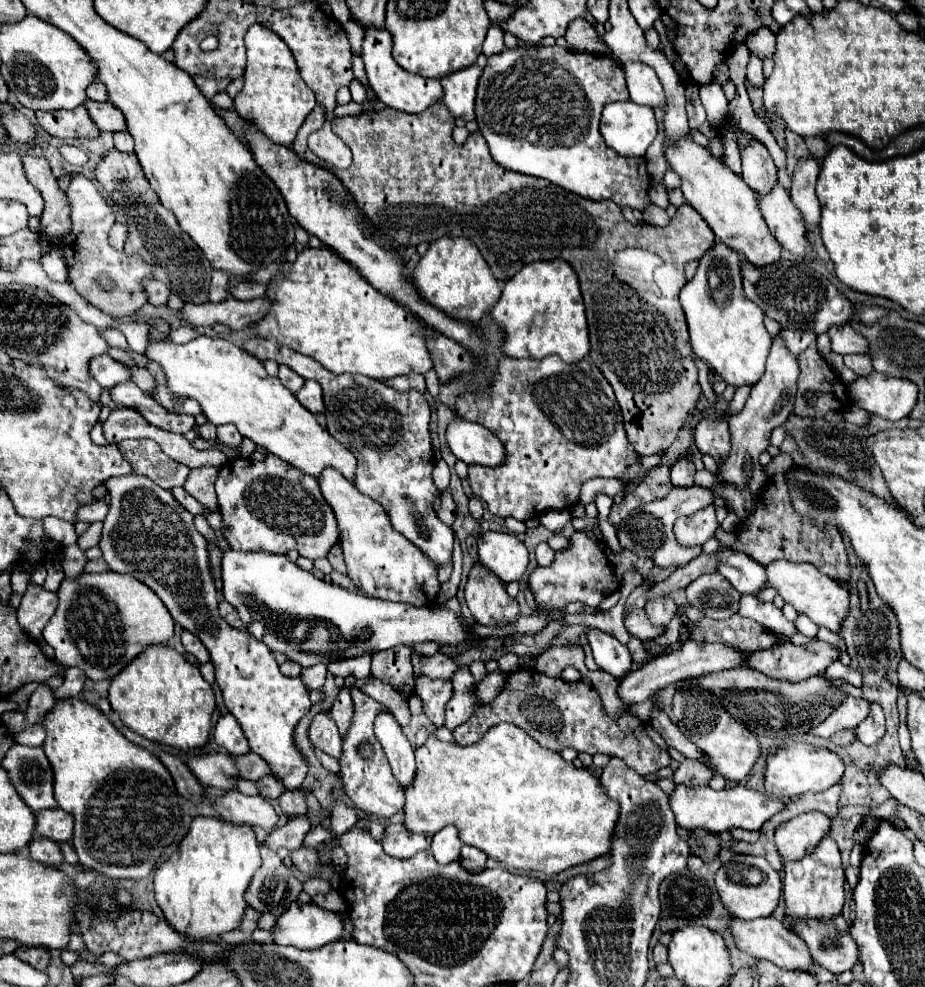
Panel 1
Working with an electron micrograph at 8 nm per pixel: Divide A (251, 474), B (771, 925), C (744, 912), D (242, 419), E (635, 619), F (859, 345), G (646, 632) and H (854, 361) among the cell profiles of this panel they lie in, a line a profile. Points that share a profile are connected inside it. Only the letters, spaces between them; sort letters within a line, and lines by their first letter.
A
B
C
D
E G
F
H

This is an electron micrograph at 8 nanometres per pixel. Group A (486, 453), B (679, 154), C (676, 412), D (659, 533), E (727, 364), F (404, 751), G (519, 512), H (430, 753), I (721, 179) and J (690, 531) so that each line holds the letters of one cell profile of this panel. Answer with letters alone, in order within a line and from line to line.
A
B I
C
D
E
F
G
H
J

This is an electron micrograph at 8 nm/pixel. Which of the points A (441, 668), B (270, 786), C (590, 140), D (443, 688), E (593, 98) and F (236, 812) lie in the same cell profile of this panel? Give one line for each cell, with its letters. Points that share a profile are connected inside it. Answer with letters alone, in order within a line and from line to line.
A
B
C E
D
F

